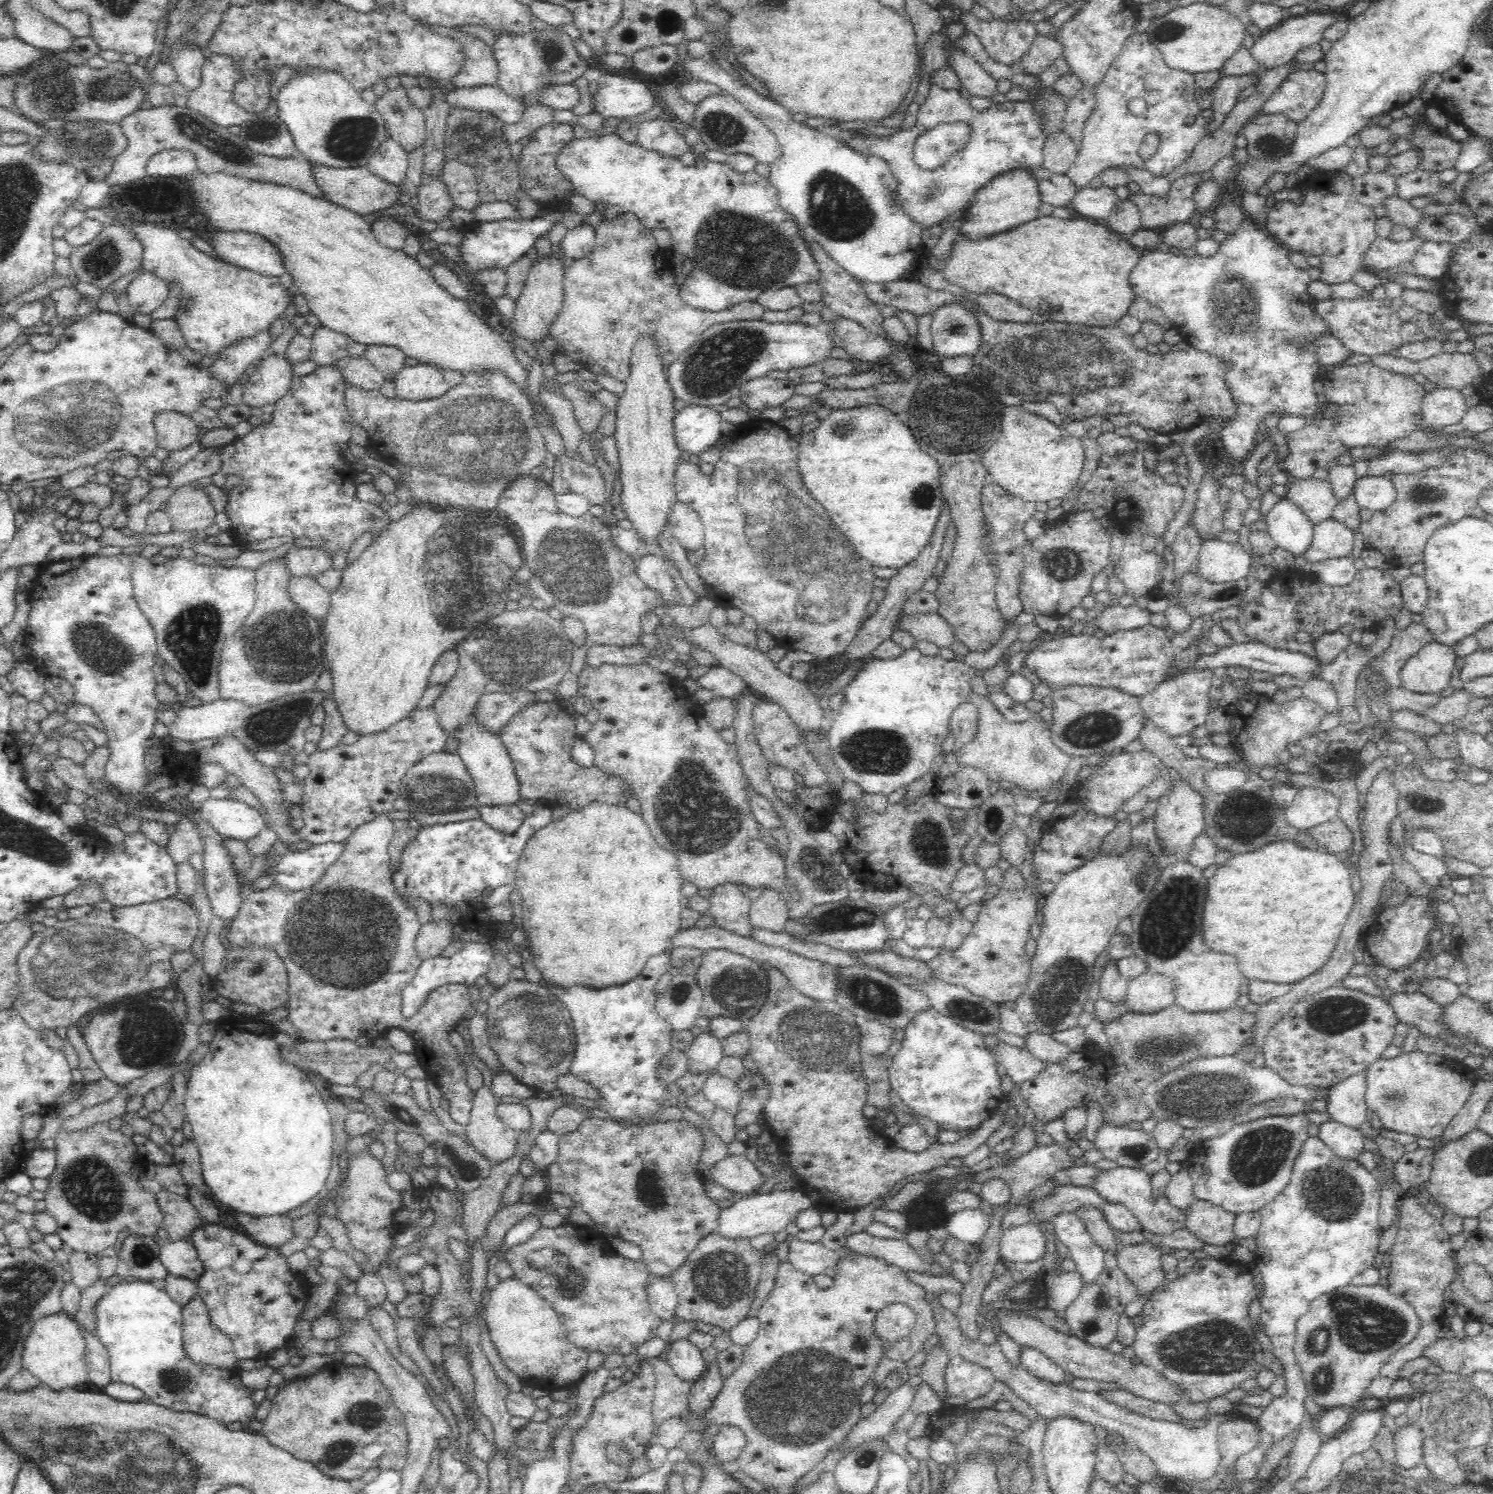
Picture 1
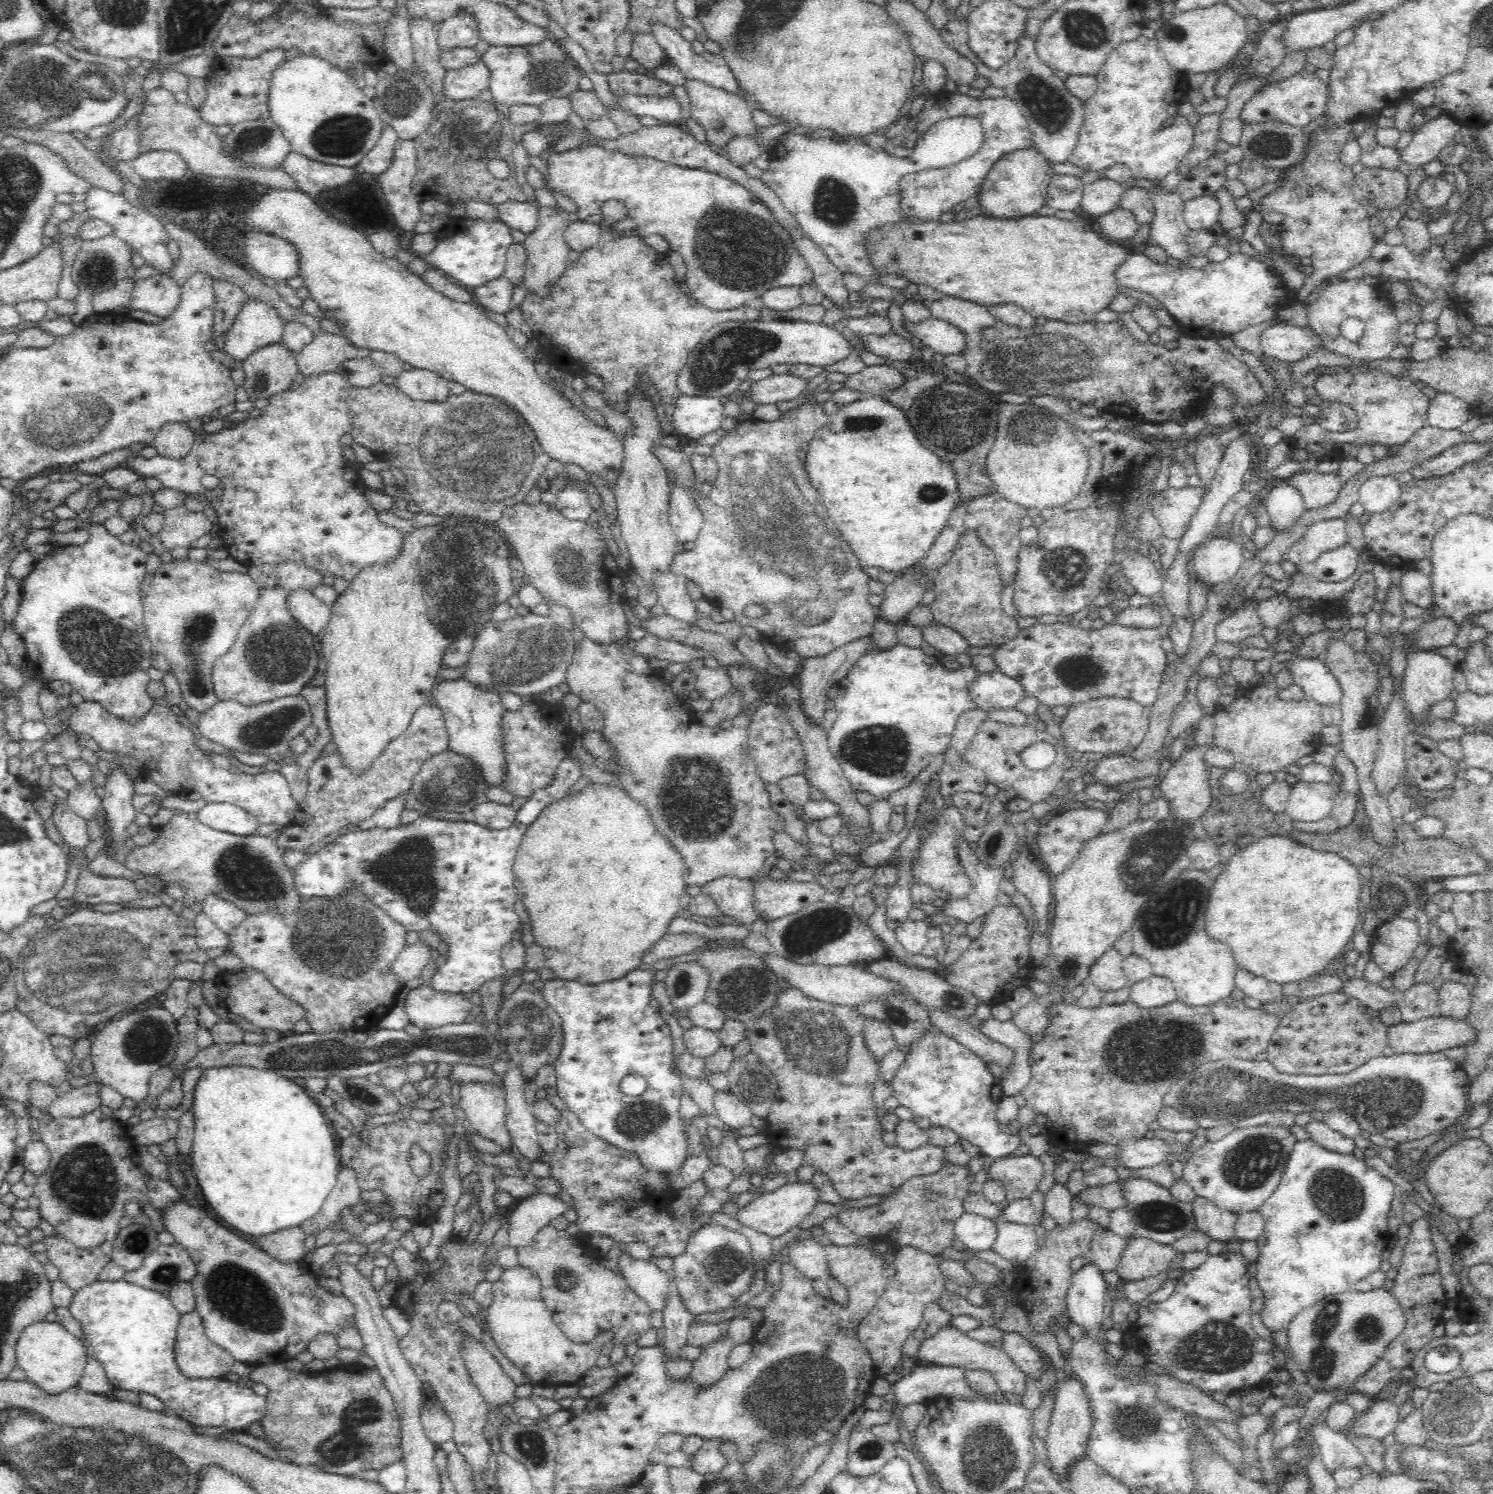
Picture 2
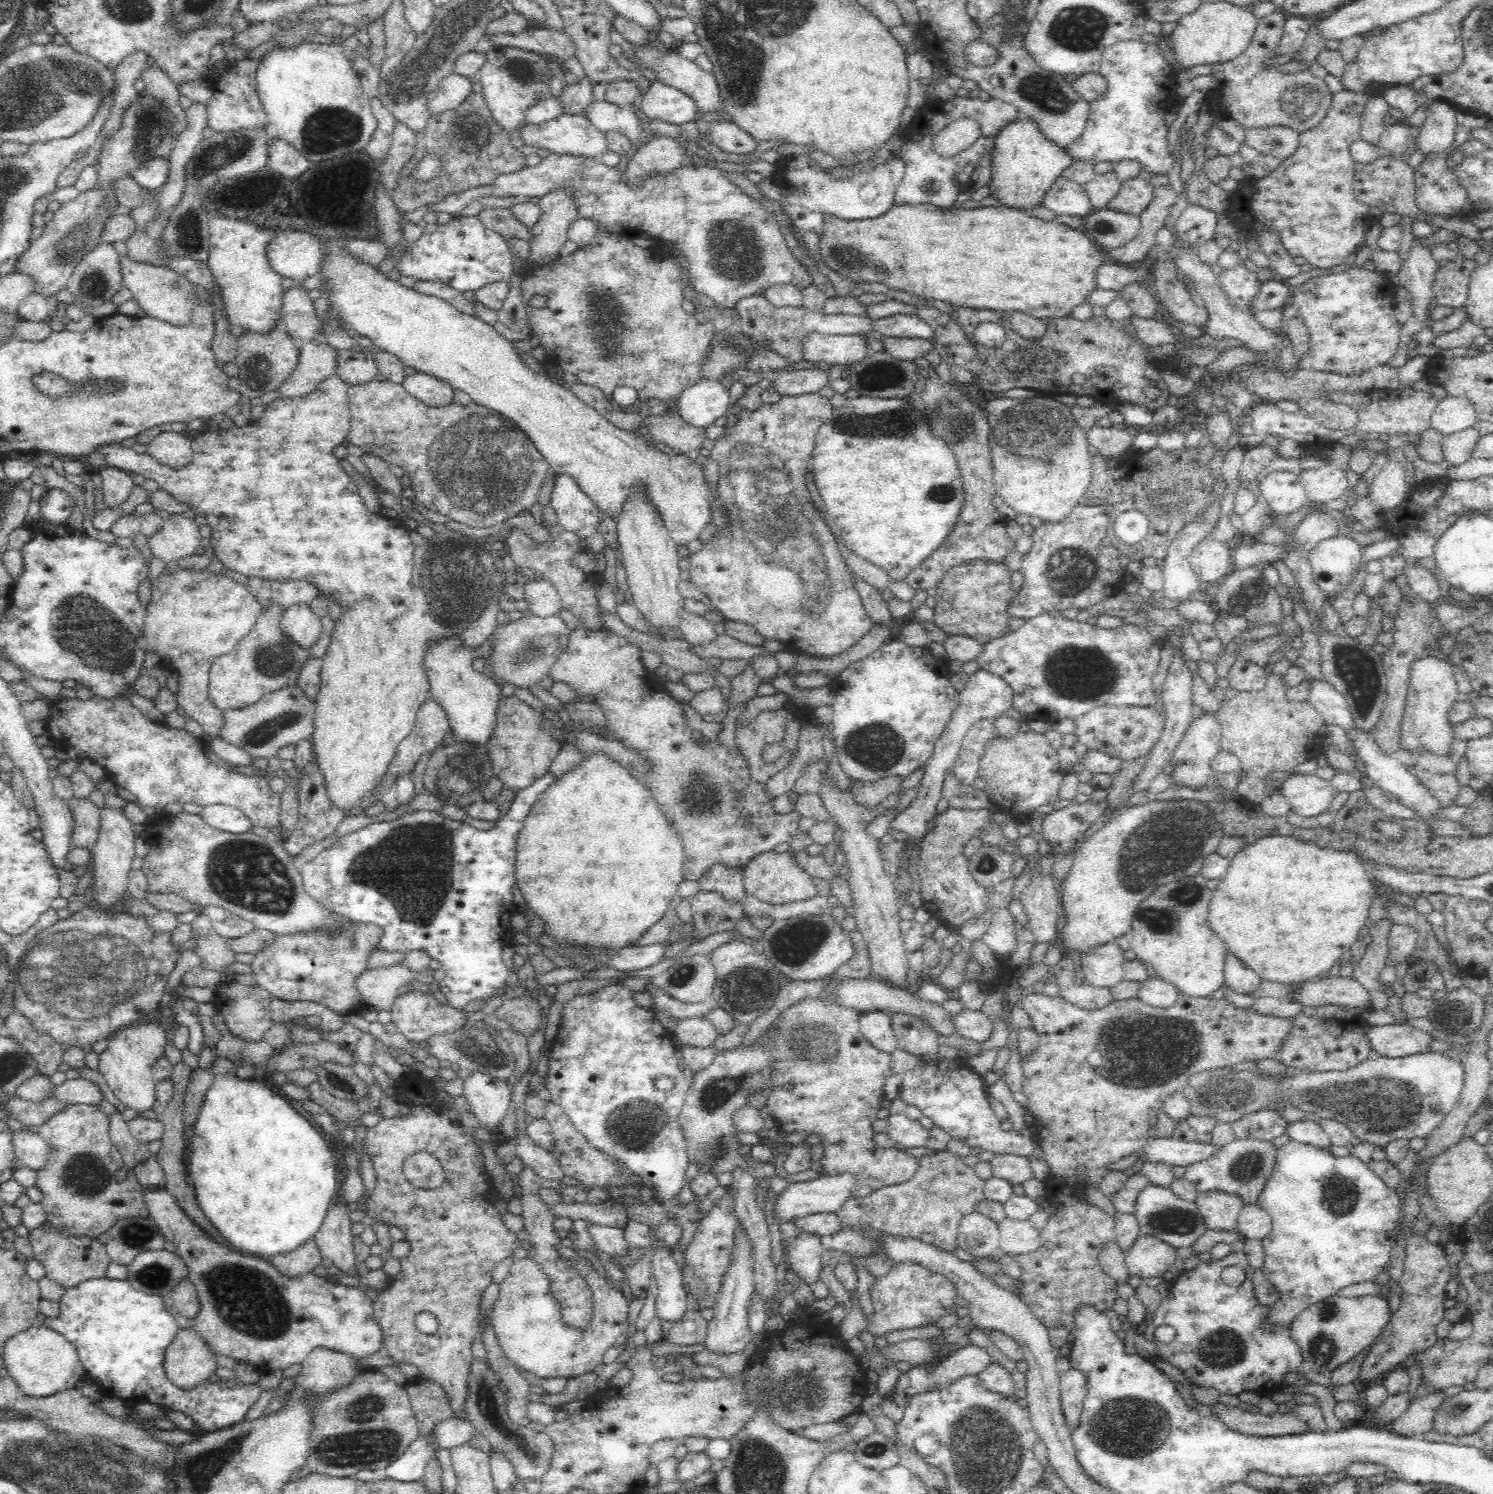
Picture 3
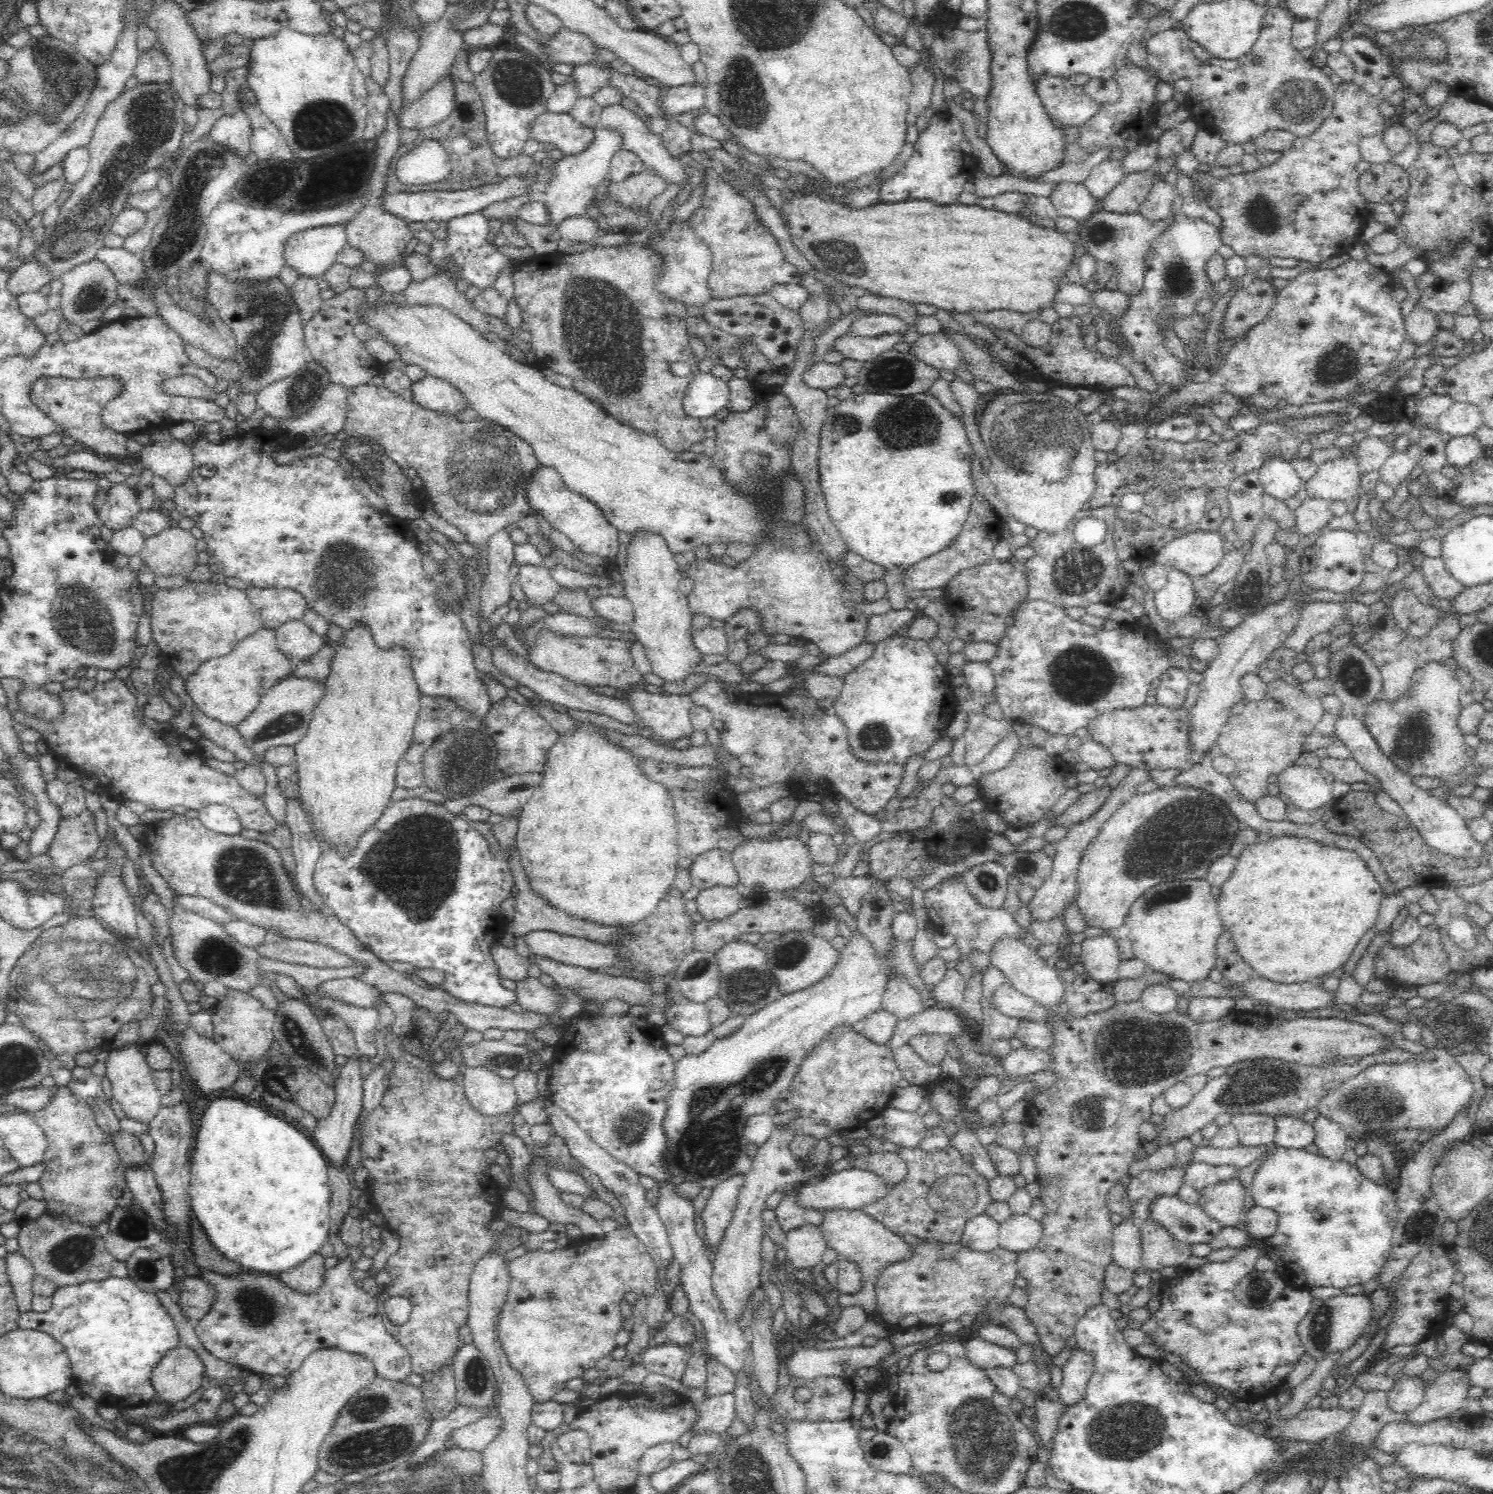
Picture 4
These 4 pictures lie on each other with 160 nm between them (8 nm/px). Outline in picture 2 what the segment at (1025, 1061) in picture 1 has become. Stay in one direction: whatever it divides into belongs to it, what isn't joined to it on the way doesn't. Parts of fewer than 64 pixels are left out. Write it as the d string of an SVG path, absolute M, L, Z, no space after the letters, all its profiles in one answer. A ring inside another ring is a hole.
M932 1010L930 1012L932 1025L941 1028L949 1036L955 1036L960 1043L971 1048L982 1059L990 1062L990 1064L1000 1066L1003 1072L1010 1071L1015 1059L1015 1051L1010 1046L991 1040L980 1029L974 1028L966 1021L954 1019L946 1013L938 1013Z

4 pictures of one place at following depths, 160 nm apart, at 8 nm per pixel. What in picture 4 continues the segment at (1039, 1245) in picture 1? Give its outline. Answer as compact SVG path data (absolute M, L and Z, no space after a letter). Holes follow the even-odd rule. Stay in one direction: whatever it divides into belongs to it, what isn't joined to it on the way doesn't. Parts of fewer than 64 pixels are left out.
M1028 1214L1010 1215L999 1222L999 1248L1022 1253L1034 1248L1042 1238L1041 1221Z

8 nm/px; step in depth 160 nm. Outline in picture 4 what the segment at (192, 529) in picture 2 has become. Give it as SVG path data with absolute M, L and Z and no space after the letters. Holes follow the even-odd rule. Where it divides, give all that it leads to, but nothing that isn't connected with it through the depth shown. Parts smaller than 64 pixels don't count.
M171 523L158 534L145 538L139 556L159 581L169 576L188 576L198 564L196 544L190 530Z

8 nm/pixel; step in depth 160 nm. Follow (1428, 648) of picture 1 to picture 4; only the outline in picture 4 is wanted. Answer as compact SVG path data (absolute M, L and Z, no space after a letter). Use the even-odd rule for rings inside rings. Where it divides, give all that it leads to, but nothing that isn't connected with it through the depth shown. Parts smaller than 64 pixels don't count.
M1425 662L1413 672L1410 686L1400 700L1376 700L1366 708L1368 716L1363 720L1380 749L1403 772L1409 772L1413 777L1436 779L1444 774L1455 779L1463 774L1464 767L1469 763L1464 734L1457 725L1458 715L1463 709L1459 699L1462 692L1456 672L1450 670L1448 663Z

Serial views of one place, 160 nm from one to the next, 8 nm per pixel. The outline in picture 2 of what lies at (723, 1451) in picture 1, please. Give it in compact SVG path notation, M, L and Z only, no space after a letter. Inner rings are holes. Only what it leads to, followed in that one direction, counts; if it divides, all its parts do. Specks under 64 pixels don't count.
M724 1438L705 1439L700 1451L688 1460L688 1468L704 1476L707 1473L718 1475L722 1468L728 1464L729 1458L723 1452L728 1440Z

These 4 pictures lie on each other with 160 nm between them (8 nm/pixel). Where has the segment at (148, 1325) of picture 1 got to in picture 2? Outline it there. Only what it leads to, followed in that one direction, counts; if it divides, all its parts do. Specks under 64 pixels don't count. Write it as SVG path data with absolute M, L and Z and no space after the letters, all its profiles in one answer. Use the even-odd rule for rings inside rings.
M123 1278L116 1282L94 1281L90 1286L84 1286L76 1291L70 1312L84 1329L86 1338L82 1340L86 1354L94 1353L104 1365L106 1376L115 1388L146 1391L158 1397L165 1408L188 1419L196 1426L226 1427L228 1430L249 1428L251 1424L260 1422L267 1408L266 1397L259 1395L252 1387L248 1388L242 1382L228 1381L226 1378L190 1378L182 1373L175 1357L177 1328L180 1311L174 1307L168 1295L148 1287L132 1284Z

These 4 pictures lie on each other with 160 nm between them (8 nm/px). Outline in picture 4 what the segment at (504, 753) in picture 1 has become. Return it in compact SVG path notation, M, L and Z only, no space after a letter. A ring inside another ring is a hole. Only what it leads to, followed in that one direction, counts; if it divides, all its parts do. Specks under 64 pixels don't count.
M330 381L314 406L300 414L276 418L276 426L268 430L258 427L254 432L234 434L219 442L208 442L198 433L190 440L194 450L193 469L180 486L173 486L174 494L168 507L192 519L202 531L207 543L207 565L212 573L258 587L292 587L308 599L308 607L322 614L329 625L350 630L352 626L367 624L380 647L405 644L412 655L415 679L423 695L447 698L461 712L469 714L468 719L483 721L493 703L474 664L473 642L460 615L444 607L434 596L434 584L422 569L419 543L405 520L374 510L356 488L353 472L328 456L312 454L288 466L276 464L276 450L296 450L302 448L302 440L306 446L308 438L318 440L344 430L348 418L348 389Z

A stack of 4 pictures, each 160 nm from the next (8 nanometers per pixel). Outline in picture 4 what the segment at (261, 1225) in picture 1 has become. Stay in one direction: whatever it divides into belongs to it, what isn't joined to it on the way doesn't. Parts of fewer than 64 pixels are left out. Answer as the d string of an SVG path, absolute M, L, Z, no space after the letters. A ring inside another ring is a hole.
M316 1252L296 1266L278 1272L277 1276L290 1288L309 1293L317 1289L325 1278L324 1259L319 1252Z

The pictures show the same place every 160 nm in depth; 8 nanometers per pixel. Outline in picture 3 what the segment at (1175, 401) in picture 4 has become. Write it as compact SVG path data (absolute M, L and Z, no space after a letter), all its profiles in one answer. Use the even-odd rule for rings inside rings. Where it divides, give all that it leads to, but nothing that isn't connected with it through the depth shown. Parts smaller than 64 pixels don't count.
M1350 267L1340 273L1312 277L1303 284L1293 288L1290 305L1298 310L1298 317L1302 317L1308 325L1312 335L1312 348L1304 360L1298 360L1298 366L1304 369L1324 372L1340 373L1346 376L1361 375L1370 369L1388 363L1400 344L1400 330L1402 324L1394 315L1397 299L1393 298L1396 286L1378 270L1370 272L1363 267Z

